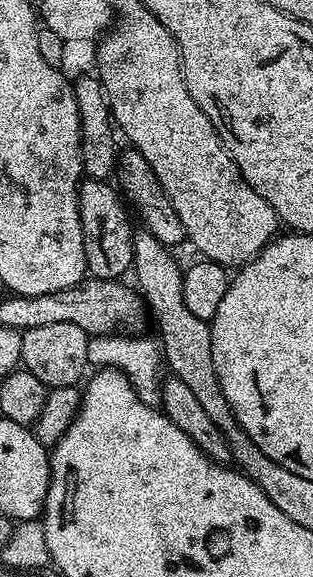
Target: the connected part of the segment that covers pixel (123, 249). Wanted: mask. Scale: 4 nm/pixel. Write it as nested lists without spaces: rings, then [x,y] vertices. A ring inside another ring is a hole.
[[[86,178],[78,188],[80,228],[84,232],[86,269],[91,279],[112,281],[121,279],[122,273],[133,267],[133,236],[130,228],[132,214],[121,193],[109,181],[101,178]]]

